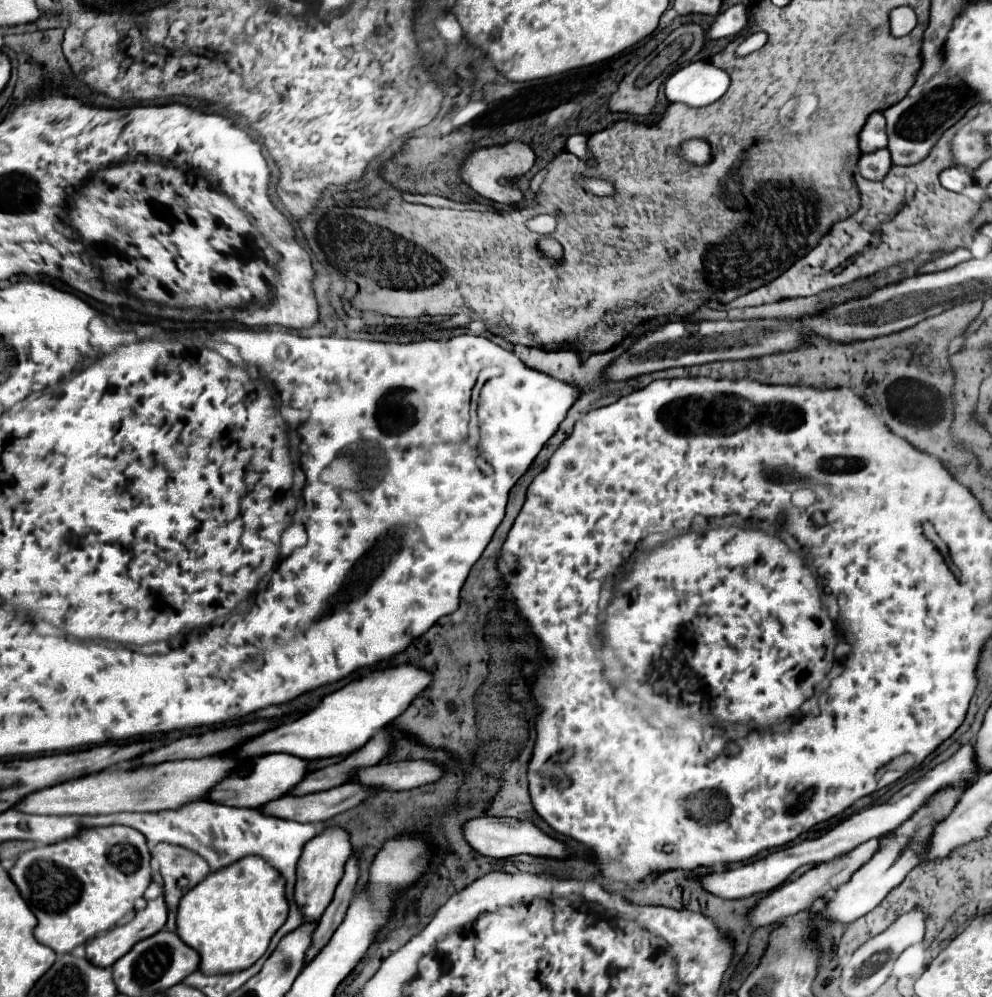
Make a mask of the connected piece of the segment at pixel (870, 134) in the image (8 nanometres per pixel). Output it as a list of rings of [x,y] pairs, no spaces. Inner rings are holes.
[[[880,110],[872,112],[864,124],[864,128],[858,134],[858,146],[862,154],[876,152],[880,148],[886,148],[886,120]]]

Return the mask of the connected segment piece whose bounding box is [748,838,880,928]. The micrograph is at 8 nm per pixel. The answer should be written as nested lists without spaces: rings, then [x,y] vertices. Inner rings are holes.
[[[872,838],[864,844],[860,844],[858,848],[834,858],[834,860],[828,860],[828,862],[822,862],[814,868],[810,868],[808,872],[804,872],[800,878],[792,880],[792,882],[784,882],[782,886],[778,886],[776,890],[772,890],[766,898],[762,898],[756,906],[752,906],[748,910],[748,922],[754,926],[754,928],[760,928],[760,926],[770,926],[770,924],[776,924],[788,916],[794,916],[796,912],[802,912],[802,910],[808,910],[810,904],[814,904],[816,900],[820,900],[822,896],[826,896],[830,890],[836,890],[838,886],[846,884],[850,880],[850,876],[862,868],[880,848],[880,838]]]

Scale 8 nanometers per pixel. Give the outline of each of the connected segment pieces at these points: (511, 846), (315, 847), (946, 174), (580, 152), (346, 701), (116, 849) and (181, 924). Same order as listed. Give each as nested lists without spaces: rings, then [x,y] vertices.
[[[472,818],[464,822],[462,834],[466,842],[482,856],[490,858],[508,858],[518,854],[532,854],[532,856],[550,856],[550,858],[564,858],[566,846],[550,836],[546,836],[542,830],[538,830],[528,820],[516,820],[516,818]]]
[[[328,828],[322,834],[314,836],[310,844],[302,850],[302,856],[298,860],[298,870],[296,870],[296,888],[294,888],[294,900],[302,912],[302,924],[316,924],[320,922],[324,910],[334,898],[334,890],[338,882],[344,876],[344,864],[352,856],[352,846],[348,840],[348,834],[340,828]]]
[[[952,166],[952,168],[946,168],[942,174],[940,174],[940,182],[944,188],[952,190],[952,192],[962,192],[966,186],[974,186],[976,180],[972,176],[972,172],[966,172],[958,166]]]
[[[572,134],[566,140],[566,150],[572,152],[572,154],[576,154],[576,156],[580,156],[580,158],[586,158],[588,160],[586,142],[588,142],[588,136],[584,136],[584,134]]]
[[[410,664],[386,668],[382,672],[372,672],[370,676],[350,682],[342,690],[328,694],[318,708],[314,708],[300,720],[278,726],[254,738],[248,738],[238,748],[226,752],[224,756],[250,760],[270,752],[286,752],[306,760],[314,760],[314,758],[328,758],[354,752],[362,748],[378,728],[390,724],[390,720],[400,716],[408,708],[408,704],[430,684],[430,680],[432,676],[426,670],[420,670]]]
[[[84,828],[68,840],[24,852],[10,878],[38,918],[34,938],[56,954],[68,954],[134,910],[136,898],[150,884],[150,852],[146,838],[134,828]]]
[[[242,858],[228,868],[212,872],[194,886],[178,904],[176,912],[176,934],[184,944],[194,948],[200,954],[198,970],[206,976],[216,974],[232,974],[242,972],[242,968],[250,968],[268,948],[276,930],[286,922],[288,916],[288,902],[284,898],[284,880],[282,876],[268,866],[262,858]]]

